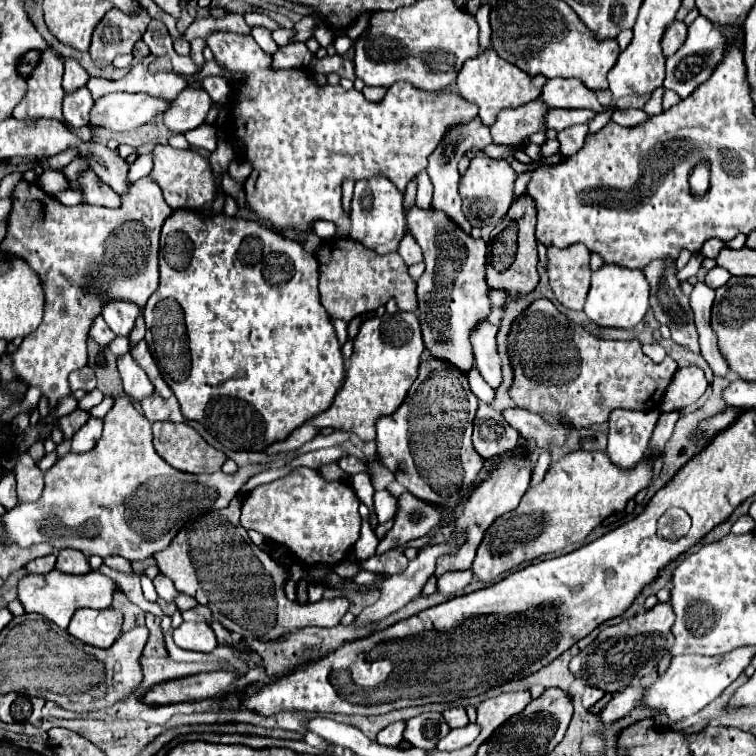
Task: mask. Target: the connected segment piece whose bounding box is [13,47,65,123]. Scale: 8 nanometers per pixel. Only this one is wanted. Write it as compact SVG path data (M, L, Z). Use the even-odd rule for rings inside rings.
M49 47L43 51L41 63L35 67L33 75L27 79L29 91L25 99L15 107L13 117L23 119L23 121L35 121L35 119L57 119L65 123L61 115L61 103L63 103L63 87L61 87L61 77L63 77L63 61L59 53Z

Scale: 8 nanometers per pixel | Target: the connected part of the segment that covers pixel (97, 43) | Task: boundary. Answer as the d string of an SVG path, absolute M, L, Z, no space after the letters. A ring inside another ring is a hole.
M113 7L101 23L93 31L91 41L91 57L101 63L111 63L119 53L131 53L133 45L147 31L149 17L147 13L125 15L117 7Z

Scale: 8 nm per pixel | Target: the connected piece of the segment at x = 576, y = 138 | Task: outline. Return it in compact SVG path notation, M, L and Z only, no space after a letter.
M573 125L573 127L565 127L563 131L557 133L557 139L559 139L559 151L569 157L573 153L577 153L581 147L583 147L583 141L585 141L585 135L587 135L587 125Z

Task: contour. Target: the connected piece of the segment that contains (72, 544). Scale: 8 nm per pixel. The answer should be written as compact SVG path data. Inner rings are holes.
M127 395L115 397L113 409L103 419L103 435L97 441L97 445L87 453L67 453L63 459L59 459L47 473L45 473L45 491L39 501L17 505L5 515L1 515L3 523L3 545L19 545L19 547L31 547L35 543L49 543L55 549L77 549L83 555L119 555L129 561L141 561L147 557L153 557L157 551L163 551L169 547L177 531L185 525L185 521L201 509L223 509L229 505L229 501L239 493L241 485L247 483L247 479L263 469L269 467L241 467L233 475L225 473L211 473L211 475L189 475L173 469L169 463L165 463L153 449L153 435L151 435L151 423L133 407ZM55 507L63 507L61 513L55 513ZM111 507L121 507L121 513L113 511Z

